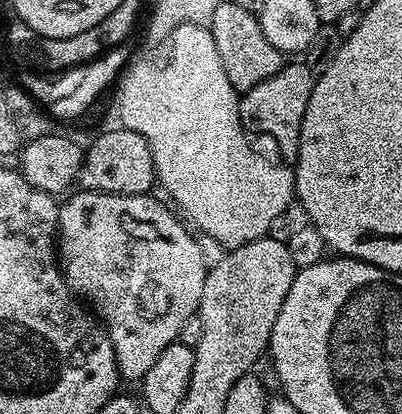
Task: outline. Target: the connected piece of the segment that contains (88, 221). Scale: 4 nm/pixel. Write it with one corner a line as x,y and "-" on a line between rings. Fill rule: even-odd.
83,189
77,192
77,195
69,194
69,199
59,204
58,255
62,260
64,279
102,320
116,354
117,372
123,378
125,375
128,379
143,380
150,365
158,361
162,349
177,342
182,325
199,312
202,289
208,276
202,249
197,236
187,226
184,228
175,219
176,215
151,194
110,195
107,191

